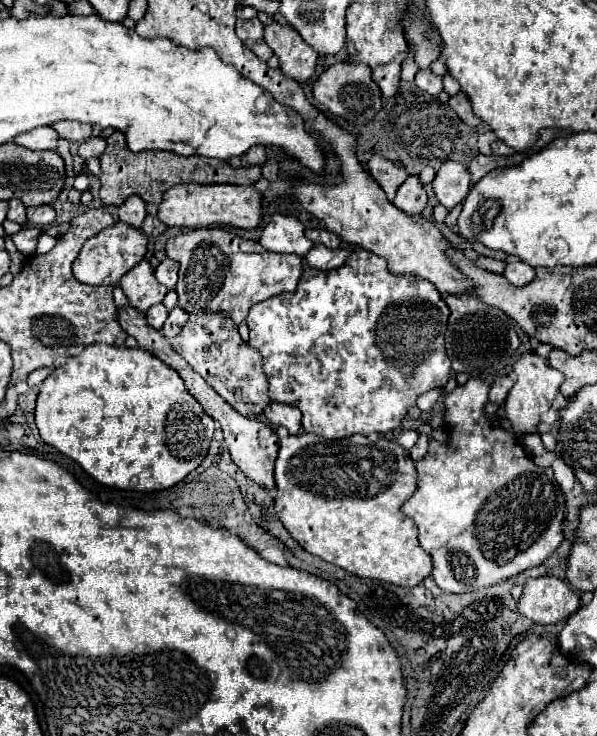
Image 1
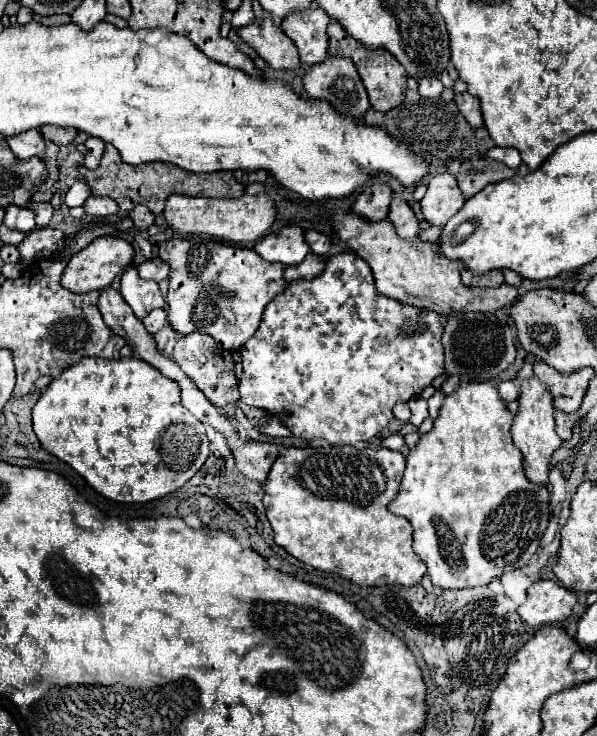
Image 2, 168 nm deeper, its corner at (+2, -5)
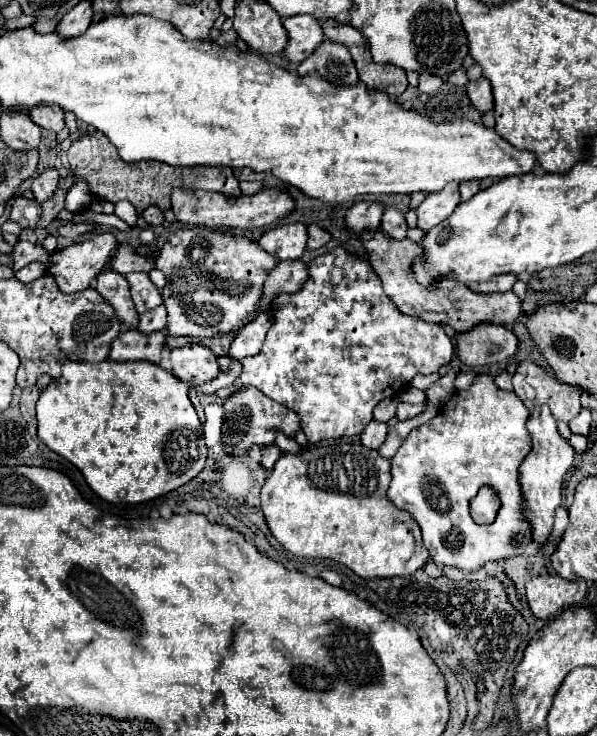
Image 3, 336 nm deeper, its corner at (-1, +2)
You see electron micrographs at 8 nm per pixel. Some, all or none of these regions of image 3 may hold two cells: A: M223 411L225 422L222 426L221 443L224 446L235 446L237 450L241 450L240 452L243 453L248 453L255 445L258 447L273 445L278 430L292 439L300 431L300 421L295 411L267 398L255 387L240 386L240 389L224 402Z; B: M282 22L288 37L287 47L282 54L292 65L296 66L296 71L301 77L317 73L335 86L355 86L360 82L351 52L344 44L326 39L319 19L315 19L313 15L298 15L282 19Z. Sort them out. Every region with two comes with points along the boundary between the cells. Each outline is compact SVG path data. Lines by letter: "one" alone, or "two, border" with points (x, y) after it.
A: one
B: two, border (325, 38), (311, 53), (296, 66)

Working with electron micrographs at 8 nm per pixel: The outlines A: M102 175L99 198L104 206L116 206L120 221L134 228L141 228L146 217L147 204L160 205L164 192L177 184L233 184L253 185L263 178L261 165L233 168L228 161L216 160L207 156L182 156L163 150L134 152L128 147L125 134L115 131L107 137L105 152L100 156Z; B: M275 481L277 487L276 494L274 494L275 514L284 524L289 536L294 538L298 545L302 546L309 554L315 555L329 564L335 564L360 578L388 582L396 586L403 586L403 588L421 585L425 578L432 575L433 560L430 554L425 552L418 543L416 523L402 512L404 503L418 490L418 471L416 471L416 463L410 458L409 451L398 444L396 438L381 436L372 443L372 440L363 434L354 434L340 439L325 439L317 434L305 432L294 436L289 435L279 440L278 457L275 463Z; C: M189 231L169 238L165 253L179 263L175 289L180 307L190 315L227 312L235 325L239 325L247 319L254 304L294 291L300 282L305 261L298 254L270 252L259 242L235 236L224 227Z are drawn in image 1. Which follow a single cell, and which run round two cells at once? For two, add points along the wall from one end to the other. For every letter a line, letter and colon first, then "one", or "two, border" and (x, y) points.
A: two, border (146, 204), (137, 195), (132, 194), (119, 207)
B: one
C: one

